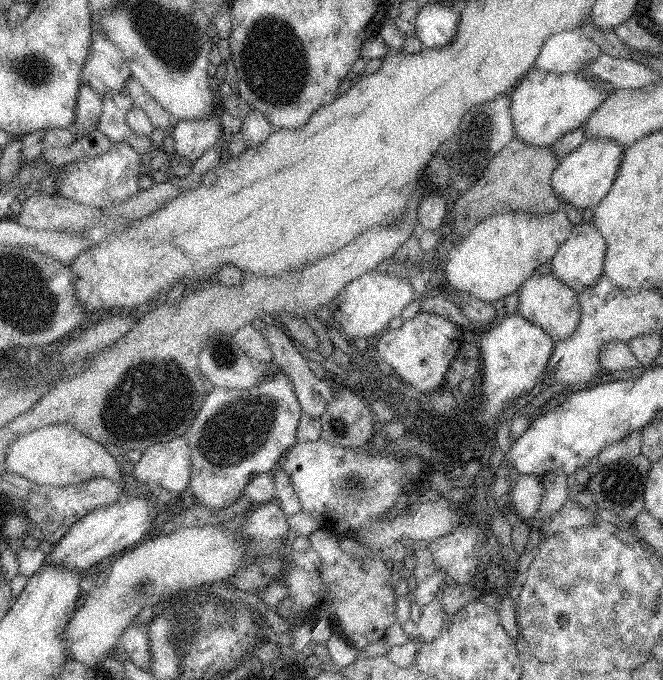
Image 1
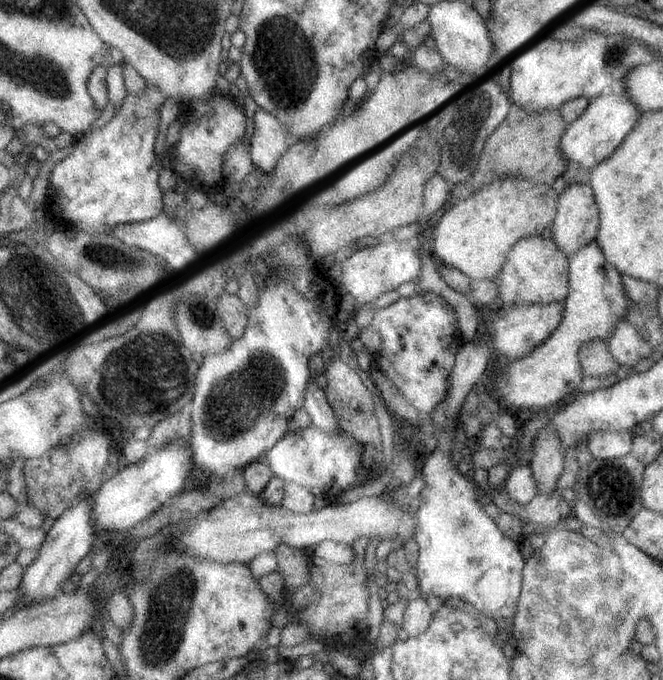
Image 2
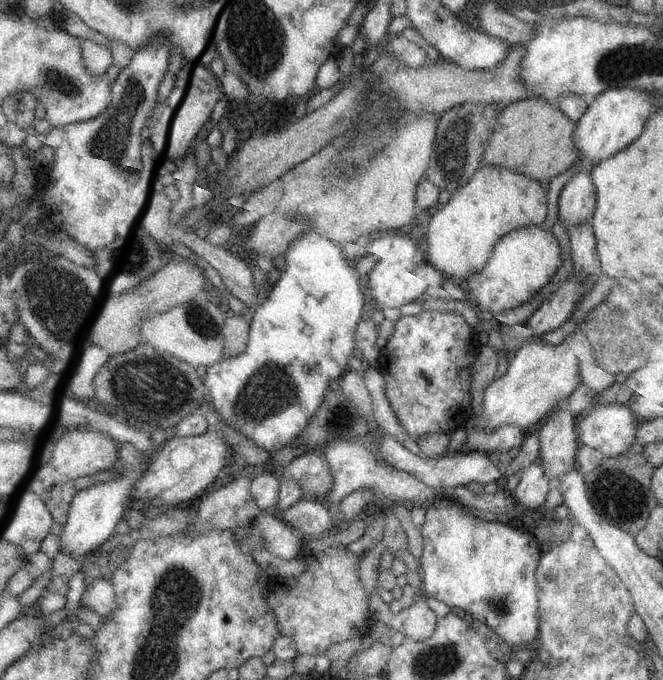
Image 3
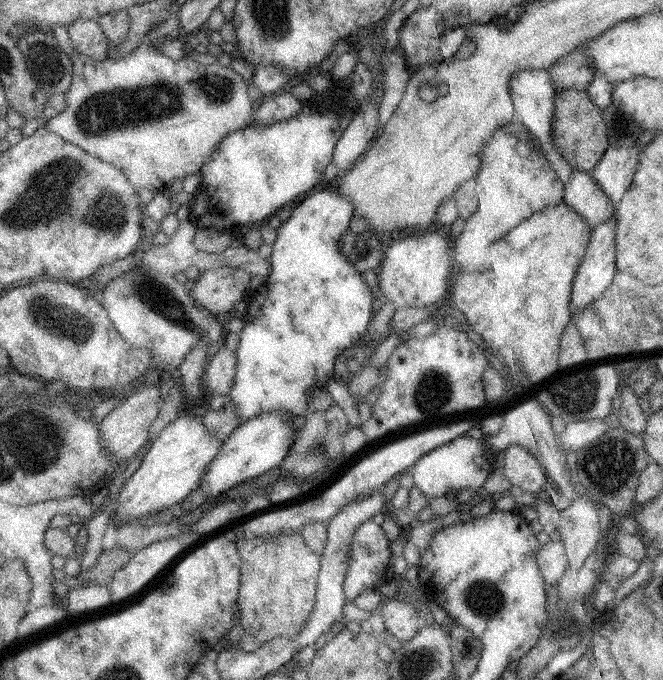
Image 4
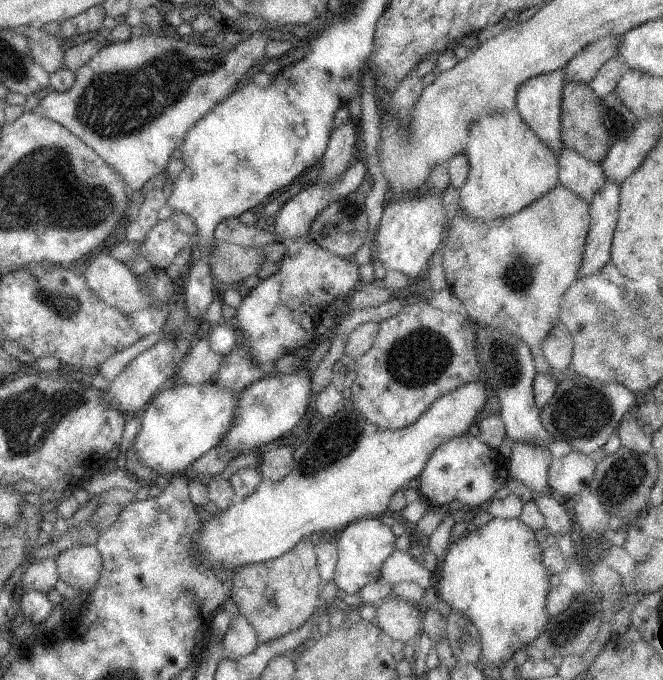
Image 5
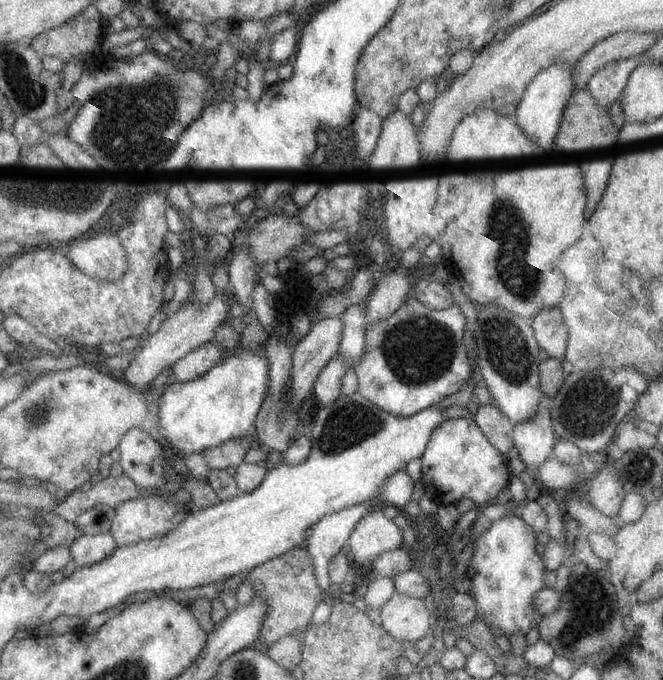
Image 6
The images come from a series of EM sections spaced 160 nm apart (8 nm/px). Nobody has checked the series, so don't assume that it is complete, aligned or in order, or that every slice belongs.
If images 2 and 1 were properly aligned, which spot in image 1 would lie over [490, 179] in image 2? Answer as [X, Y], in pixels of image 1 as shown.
[491, 199]

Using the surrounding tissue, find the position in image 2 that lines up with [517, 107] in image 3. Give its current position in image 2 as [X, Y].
[524, 100]

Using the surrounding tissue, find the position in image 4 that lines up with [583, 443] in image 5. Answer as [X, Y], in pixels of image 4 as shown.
[574, 418]

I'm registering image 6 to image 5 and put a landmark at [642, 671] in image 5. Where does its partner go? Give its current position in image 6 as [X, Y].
[650, 672]

